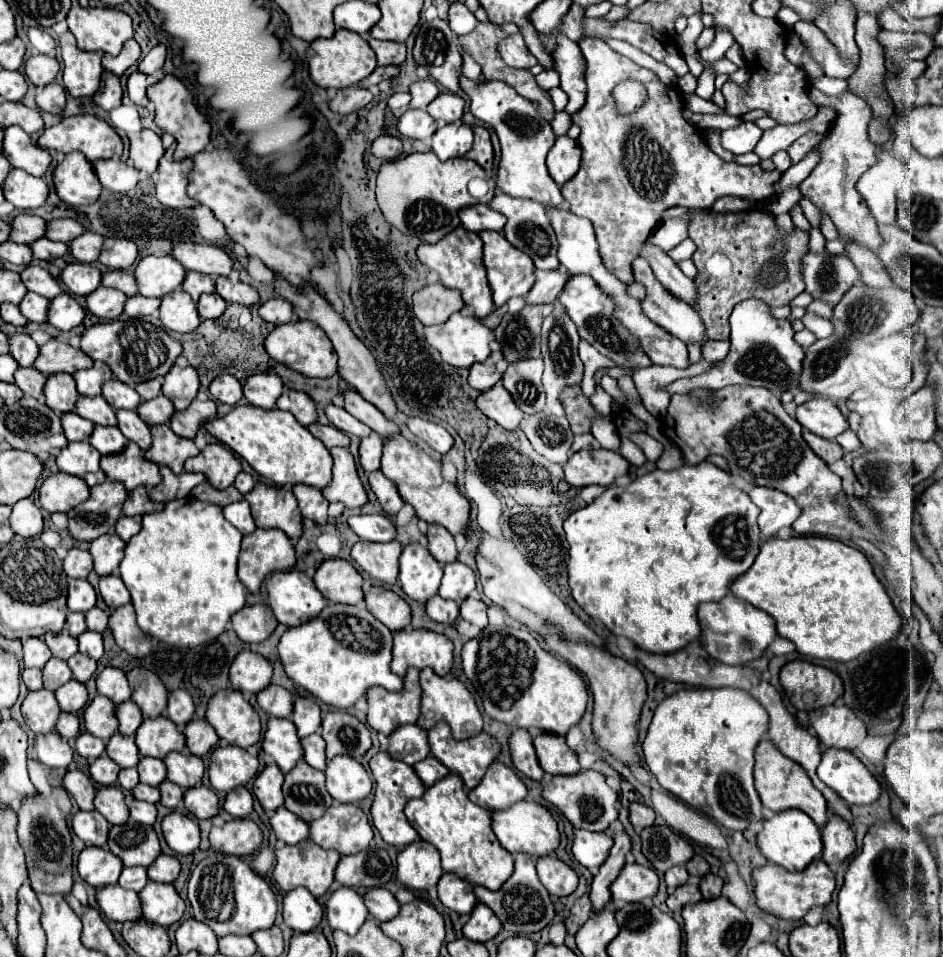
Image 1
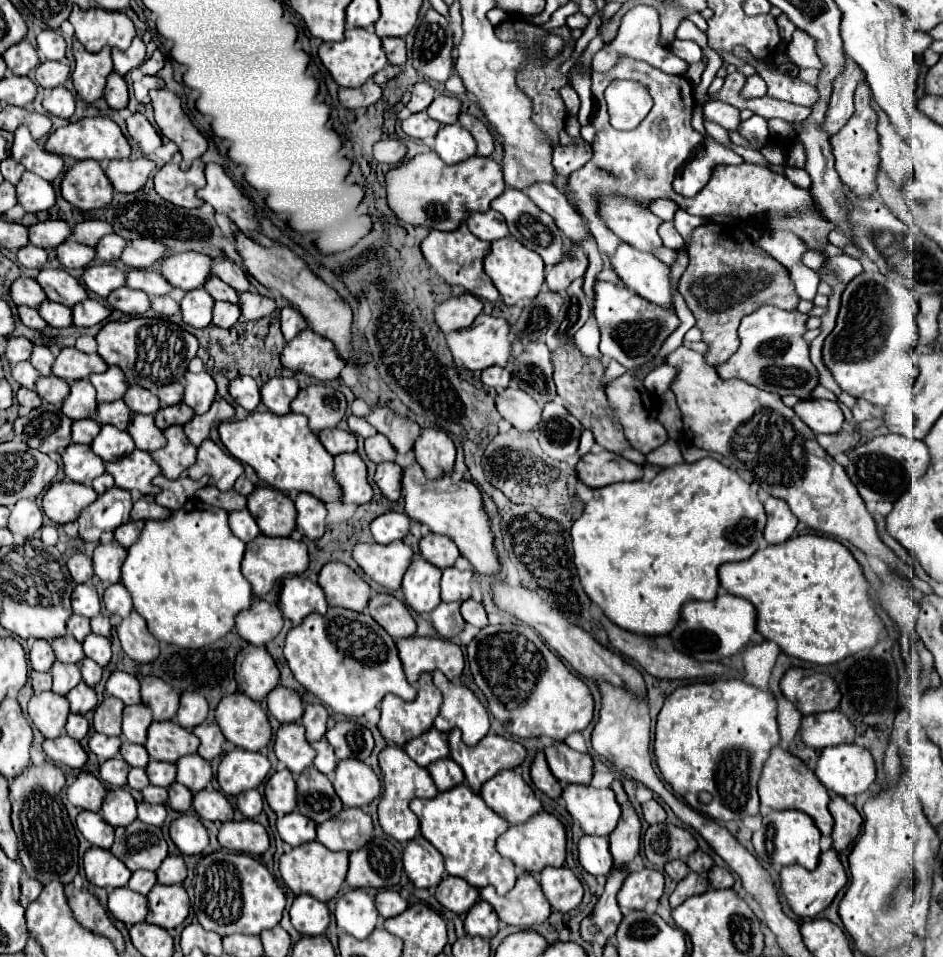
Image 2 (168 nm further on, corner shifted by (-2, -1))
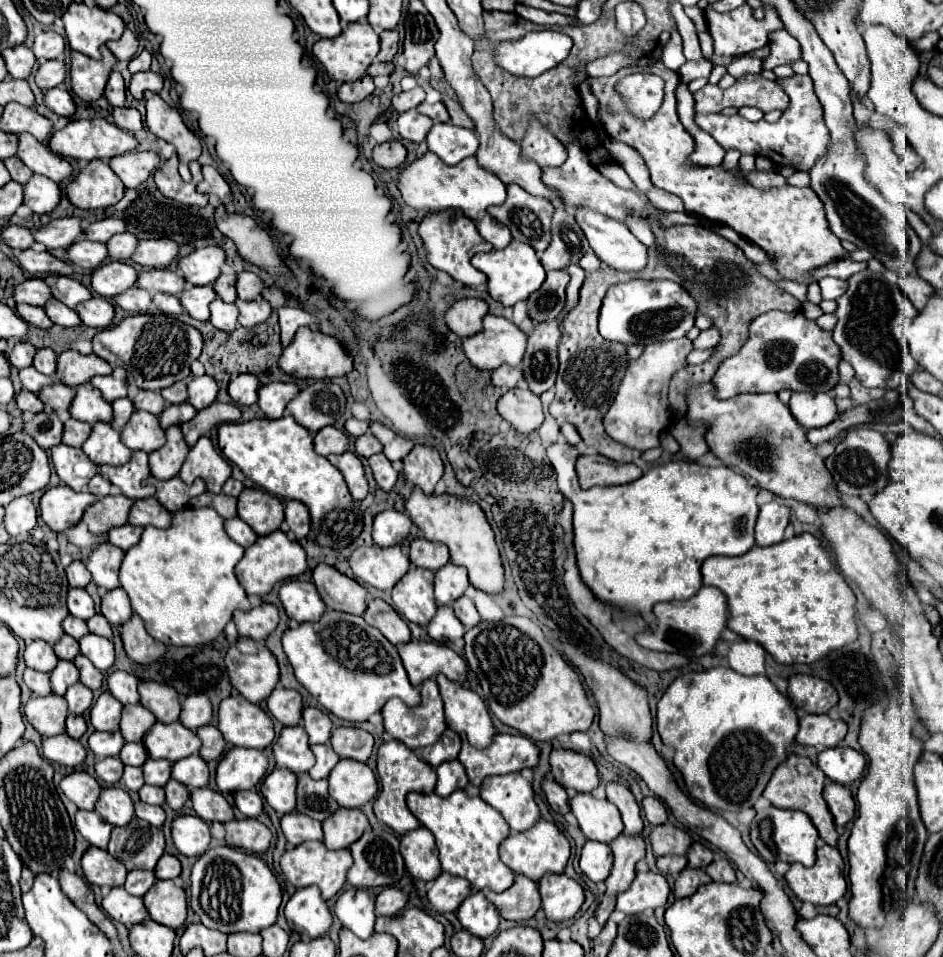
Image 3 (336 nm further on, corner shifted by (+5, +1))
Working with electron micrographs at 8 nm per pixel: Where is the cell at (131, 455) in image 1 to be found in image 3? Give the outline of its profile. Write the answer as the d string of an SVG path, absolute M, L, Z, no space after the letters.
M132 452L130 462L122 466L110 466L104 464L98 468L98 472L108 478L114 486L122 490L128 498L146 498L150 496L146 488L142 488L142 482L148 478L148 454L144 452Z

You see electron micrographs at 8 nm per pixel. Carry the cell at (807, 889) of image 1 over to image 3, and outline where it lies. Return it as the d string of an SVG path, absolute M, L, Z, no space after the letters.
M822 846L816 850L814 866L806 868L802 864L790 864L790 870L784 874L790 890L810 904L834 904L846 894L844 880L844 860L834 846Z

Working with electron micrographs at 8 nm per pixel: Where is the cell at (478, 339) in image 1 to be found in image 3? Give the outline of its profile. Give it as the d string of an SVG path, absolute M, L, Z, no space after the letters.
M486 314L482 330L464 338L462 348L478 370L494 370L500 364L518 366L526 350L526 334L510 320Z

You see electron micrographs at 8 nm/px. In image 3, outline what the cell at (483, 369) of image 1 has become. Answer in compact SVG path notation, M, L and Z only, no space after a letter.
M498 366L496 370L492 370L492 384L494 384L494 386L500 386L500 388L514 388L520 380L522 380L520 368Z

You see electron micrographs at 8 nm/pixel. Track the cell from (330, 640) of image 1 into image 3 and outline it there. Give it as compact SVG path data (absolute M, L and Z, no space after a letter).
M326 610L318 622L304 622L298 628L288 628L282 636L282 648L294 668L298 682L334 716L348 722L364 722L370 714L380 712L388 698L400 698L408 706L420 704L420 692L408 682L402 660L396 646L390 644L376 628L372 628L362 616Z

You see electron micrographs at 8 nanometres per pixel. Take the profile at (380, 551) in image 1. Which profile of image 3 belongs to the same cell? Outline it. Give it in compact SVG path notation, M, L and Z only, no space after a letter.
M360 546L350 554L348 564L354 576L358 576L362 582L378 590L390 590L408 572L410 558L402 552L400 546Z

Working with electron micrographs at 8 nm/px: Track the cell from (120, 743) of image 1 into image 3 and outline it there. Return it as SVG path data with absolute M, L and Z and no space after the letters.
M142 742L124 744L124 748L120 750L120 760L128 766L142 766L146 762L146 758L148 758L148 752Z

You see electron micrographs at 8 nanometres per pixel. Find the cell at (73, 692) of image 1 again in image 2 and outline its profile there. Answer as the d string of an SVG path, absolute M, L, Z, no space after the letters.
M79 682L69 694L67 700L71 702L71 712L73 714L87 714L89 710L93 710L97 706L97 694L91 686L87 686L85 682Z

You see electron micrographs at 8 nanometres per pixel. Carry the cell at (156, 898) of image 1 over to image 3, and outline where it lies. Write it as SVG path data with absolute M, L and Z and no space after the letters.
M156 880L144 894L144 906L152 920L168 928L180 928L186 920L186 894L174 882Z

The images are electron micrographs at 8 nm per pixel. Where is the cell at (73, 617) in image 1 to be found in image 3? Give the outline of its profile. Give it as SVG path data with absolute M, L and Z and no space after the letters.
M70 614L64 618L62 628L64 628L64 632L66 632L68 636L72 636L72 638L76 638L76 640L80 640L82 636L86 636L86 634L88 634L86 622L84 622L84 620L80 620L80 618L76 618L76 616L70 616Z

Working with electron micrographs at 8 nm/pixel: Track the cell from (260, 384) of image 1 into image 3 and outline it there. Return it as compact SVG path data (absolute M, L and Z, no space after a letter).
M270 382L258 390L258 406L268 418L280 418L298 390L300 388L294 382Z

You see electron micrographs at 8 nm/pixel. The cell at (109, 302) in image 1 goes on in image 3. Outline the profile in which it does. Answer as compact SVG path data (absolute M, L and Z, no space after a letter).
M132 286L126 292L114 296L114 304L118 304L120 308L124 308L126 312L132 312L132 314L146 312L150 302L152 302L152 294L142 290L142 288L136 288L136 286Z

